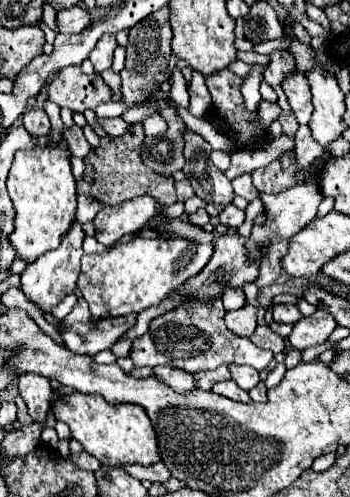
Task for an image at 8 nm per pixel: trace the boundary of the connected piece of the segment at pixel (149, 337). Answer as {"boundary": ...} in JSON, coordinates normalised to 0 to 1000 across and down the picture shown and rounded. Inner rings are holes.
{"boundary":[[[631,600],[603,608],[551,604],[517,612],[511,620],[431,644],[426,664],[403,680],[380,684],[369,720],[391,740],[397,736],[437,740],[449,732],[471,732],[546,753],[569,744],[609,744],[631,732],[660,732],[660,728],[711,732],[734,744],[763,740],[763,732],[780,724],[780,708],[757,708],[734,700],[711,680],[666,676],[666,668],[643,660],[637,636],[643,636],[643,620]]]}

